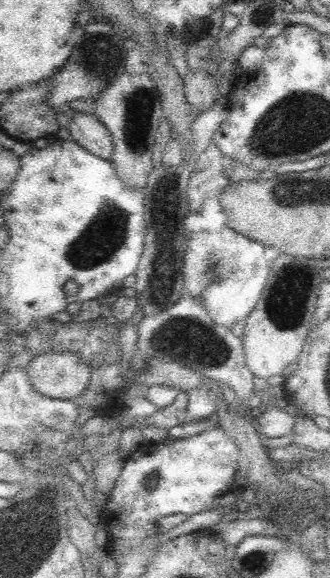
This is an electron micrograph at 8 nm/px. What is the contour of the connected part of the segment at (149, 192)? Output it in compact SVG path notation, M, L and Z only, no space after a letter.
M161 165L153 167L153 171L147 178L144 188L144 205L145 205L145 225L148 226L148 234L145 234L144 246L140 262L137 266L134 284L135 299L137 308L142 310L143 314L154 314L158 310L166 310L184 294L184 278L182 278L182 256L186 250L186 228L184 219L190 213L187 200L187 184L190 174L194 168L166 167Z

